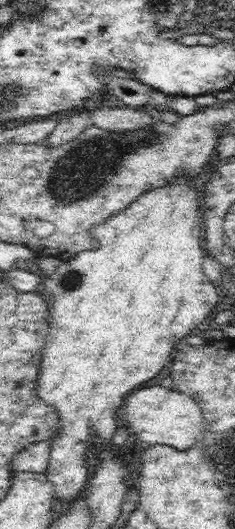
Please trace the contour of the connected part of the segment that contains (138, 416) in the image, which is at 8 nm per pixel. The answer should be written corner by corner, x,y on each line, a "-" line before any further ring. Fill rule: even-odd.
147,387
147,389
139,389
133,395
125,398
125,409
127,409
127,419
129,425
133,427
133,431
147,441
149,445
153,443
163,443
163,445
171,445
179,451
189,449
195,443
195,437
201,431
201,409
195,401
191,401
189,397
169,391
165,387

